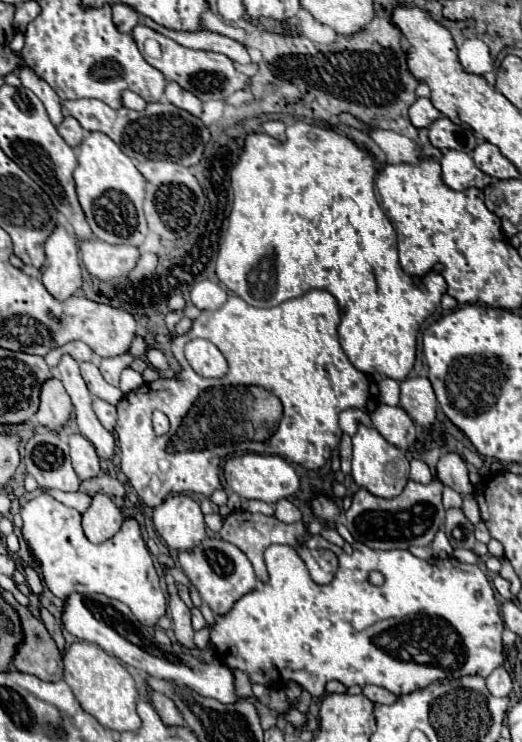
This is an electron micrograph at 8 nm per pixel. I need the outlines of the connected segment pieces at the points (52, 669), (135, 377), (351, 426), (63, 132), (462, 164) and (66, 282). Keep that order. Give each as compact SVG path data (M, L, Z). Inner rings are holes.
M3 591L3 599L19 613L23 629L23 641L17 645L13 665L43 681L59 681L63 677L61 651L47 633L45 625L25 605L17 603L13 593Z
M125 369L123 375L121 375L121 385L119 385L119 389L121 389L123 393L129 393L129 391L137 389L141 383L143 383L143 375L141 375L141 373L137 373L137 371L133 371L133 369Z
M345 409L345 411L339 415L339 427L343 429L343 433L347 433L347 435L351 435L351 437L357 433L357 425L359 425L359 423L363 423L363 425L367 425L367 427L373 425L369 413L365 413L365 411L361 411L361 409Z
M65 117L63 123L57 127L59 135L71 145L71 147L77 147L79 145L79 133L85 133L79 125L79 121L75 121L75 117Z
M445 151L441 159L441 169L443 169L445 185L455 191L463 191L465 185L485 189L491 183L491 177L481 169L477 169L467 153Z
M57 225L51 237L45 241L47 265L43 269L45 289L59 301L69 299L81 287L81 269L77 257L75 239Z

